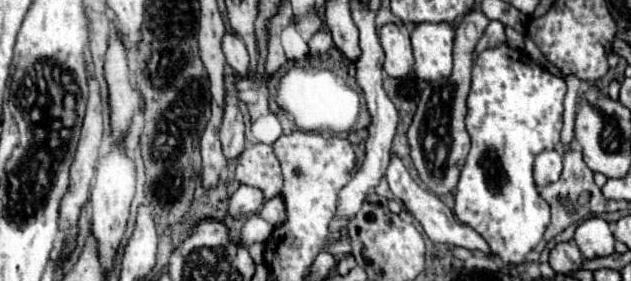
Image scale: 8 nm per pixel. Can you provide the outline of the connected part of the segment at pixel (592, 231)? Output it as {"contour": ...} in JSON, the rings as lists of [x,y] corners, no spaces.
{"contour":[[[589,217],[575,229],[575,243],[585,259],[611,255],[615,249],[615,237],[611,227],[601,217]]]}

